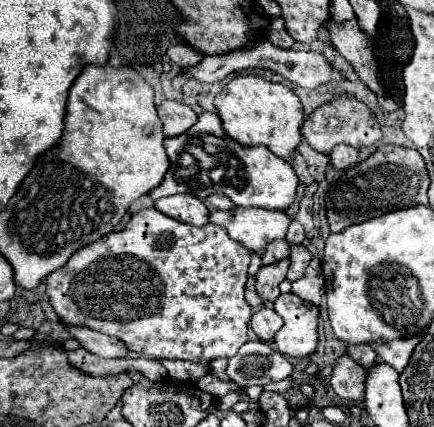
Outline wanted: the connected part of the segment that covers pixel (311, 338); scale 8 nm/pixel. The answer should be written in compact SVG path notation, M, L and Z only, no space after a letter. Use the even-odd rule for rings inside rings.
M287 293L287 295L279 295L275 299L275 311L285 321L285 325L275 333L275 339L273 339L277 351L287 357L295 357L295 359L309 357L317 349L317 311L319 309L315 305L299 299L297 295Z

